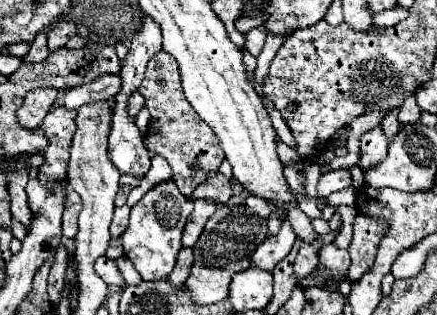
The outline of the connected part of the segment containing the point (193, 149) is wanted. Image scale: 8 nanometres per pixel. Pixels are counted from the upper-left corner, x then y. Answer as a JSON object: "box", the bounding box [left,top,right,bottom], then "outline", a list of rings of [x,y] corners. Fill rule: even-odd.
{"box":[139,51,225,197],"outline":[[[161,51],[157,53],[157,57],[153,57],[153,61],[149,61],[139,93],[145,97],[147,109],[151,113],[151,123],[147,135],[143,137],[143,145],[147,147],[149,157],[161,155],[167,159],[173,169],[173,181],[177,183],[179,191],[189,197],[199,181],[207,181],[217,173],[221,161],[225,159],[225,155],[221,153],[221,143],[217,141],[213,129],[209,129],[209,125],[205,125],[205,121],[197,117],[197,111],[185,99],[177,61],[169,53]]]}

